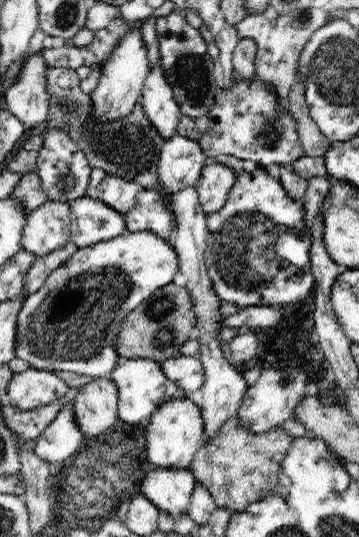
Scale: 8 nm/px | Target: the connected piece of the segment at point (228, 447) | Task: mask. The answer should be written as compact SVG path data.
M237 417L231 418L211 443L204 441L200 446L191 469L198 473L199 482L210 491L216 507L239 512L263 499L277 486L280 463L293 441L282 426L257 435L243 430L237 424Z

